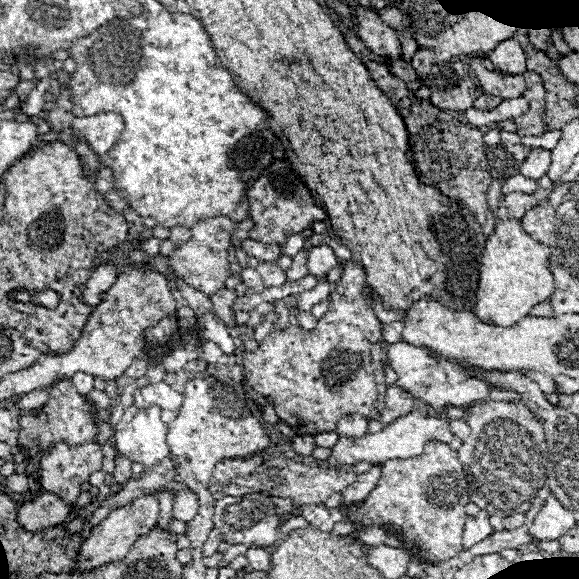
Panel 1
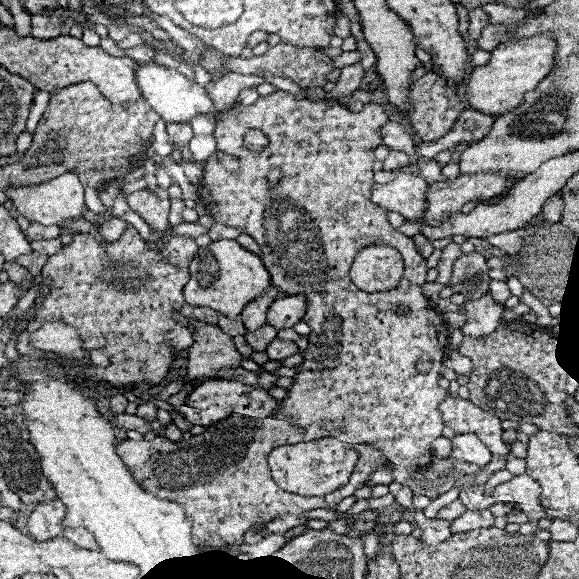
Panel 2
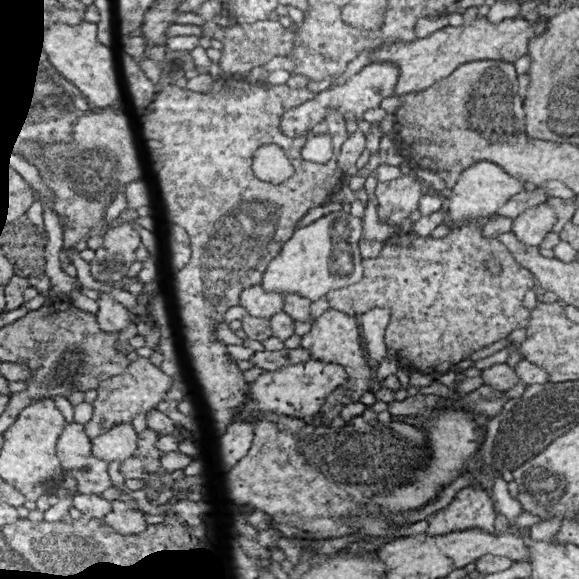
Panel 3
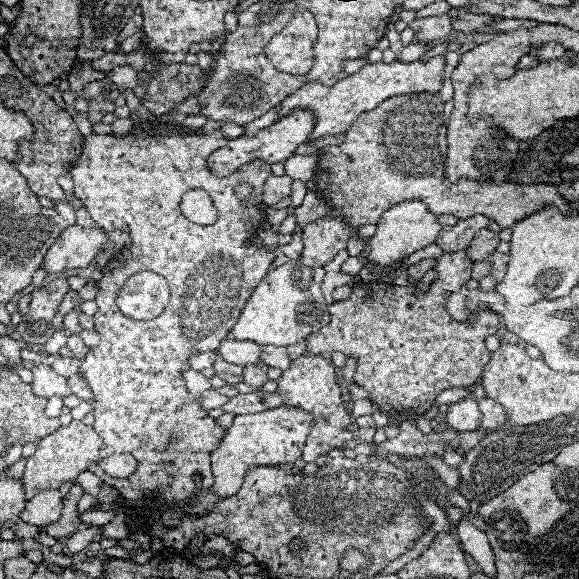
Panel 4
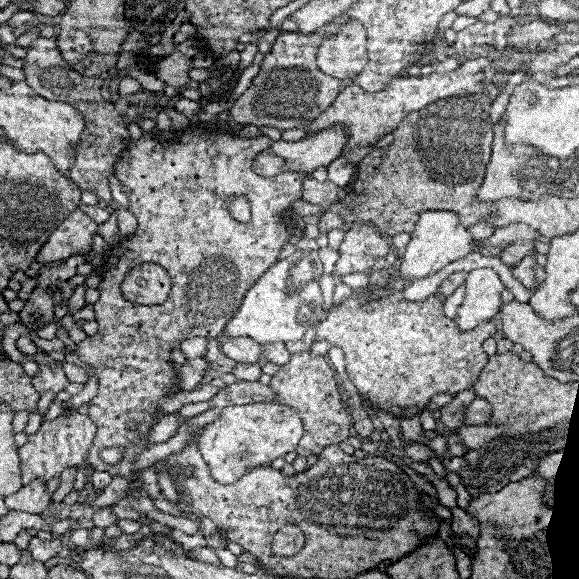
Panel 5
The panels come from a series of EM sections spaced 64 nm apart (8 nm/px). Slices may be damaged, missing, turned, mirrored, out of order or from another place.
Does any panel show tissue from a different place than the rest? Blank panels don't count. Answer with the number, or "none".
1

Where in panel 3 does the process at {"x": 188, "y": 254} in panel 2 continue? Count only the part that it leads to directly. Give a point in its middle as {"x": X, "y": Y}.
{"x": 370, "y": 250}

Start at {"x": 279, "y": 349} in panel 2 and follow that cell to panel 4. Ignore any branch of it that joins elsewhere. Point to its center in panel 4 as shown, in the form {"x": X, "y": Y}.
{"x": 230, "y": 374}

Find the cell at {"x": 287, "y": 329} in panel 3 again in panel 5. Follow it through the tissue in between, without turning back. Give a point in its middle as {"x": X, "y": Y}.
{"x": 244, "y": 372}

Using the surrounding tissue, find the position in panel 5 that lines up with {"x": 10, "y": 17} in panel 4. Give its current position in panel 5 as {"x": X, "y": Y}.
{"x": 58, "y": 10}

